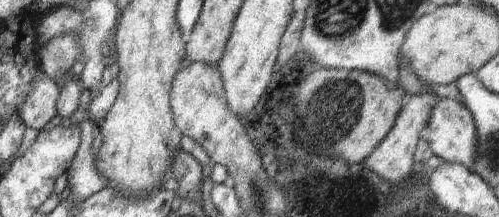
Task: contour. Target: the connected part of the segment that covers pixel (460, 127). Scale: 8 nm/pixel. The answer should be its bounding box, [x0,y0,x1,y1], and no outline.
[423,98,477,171]

